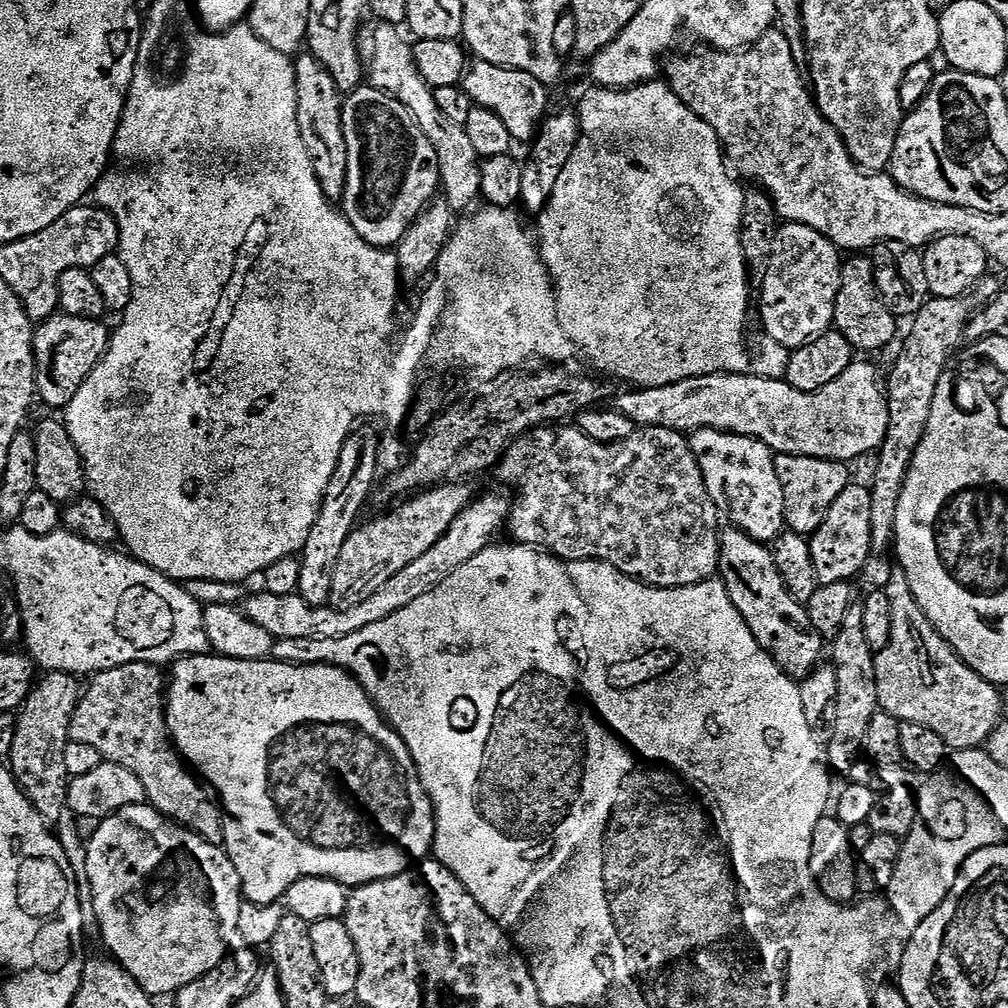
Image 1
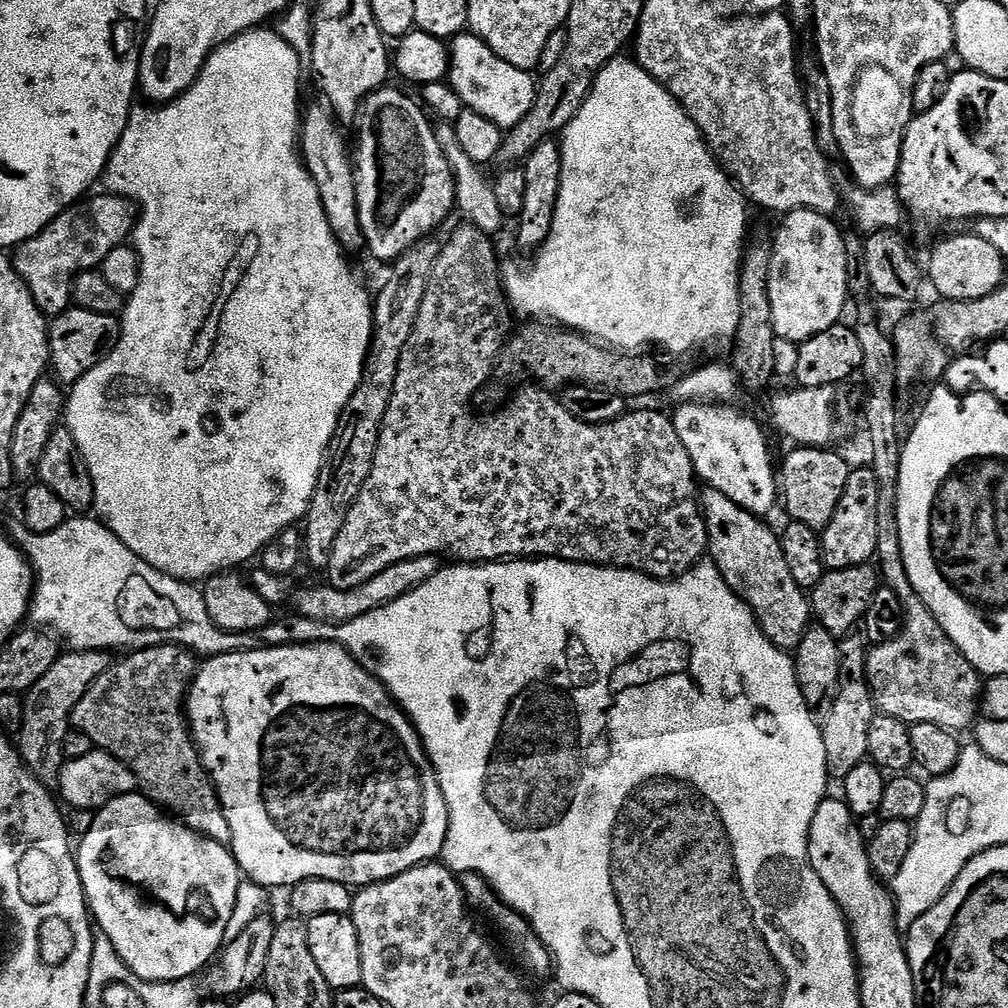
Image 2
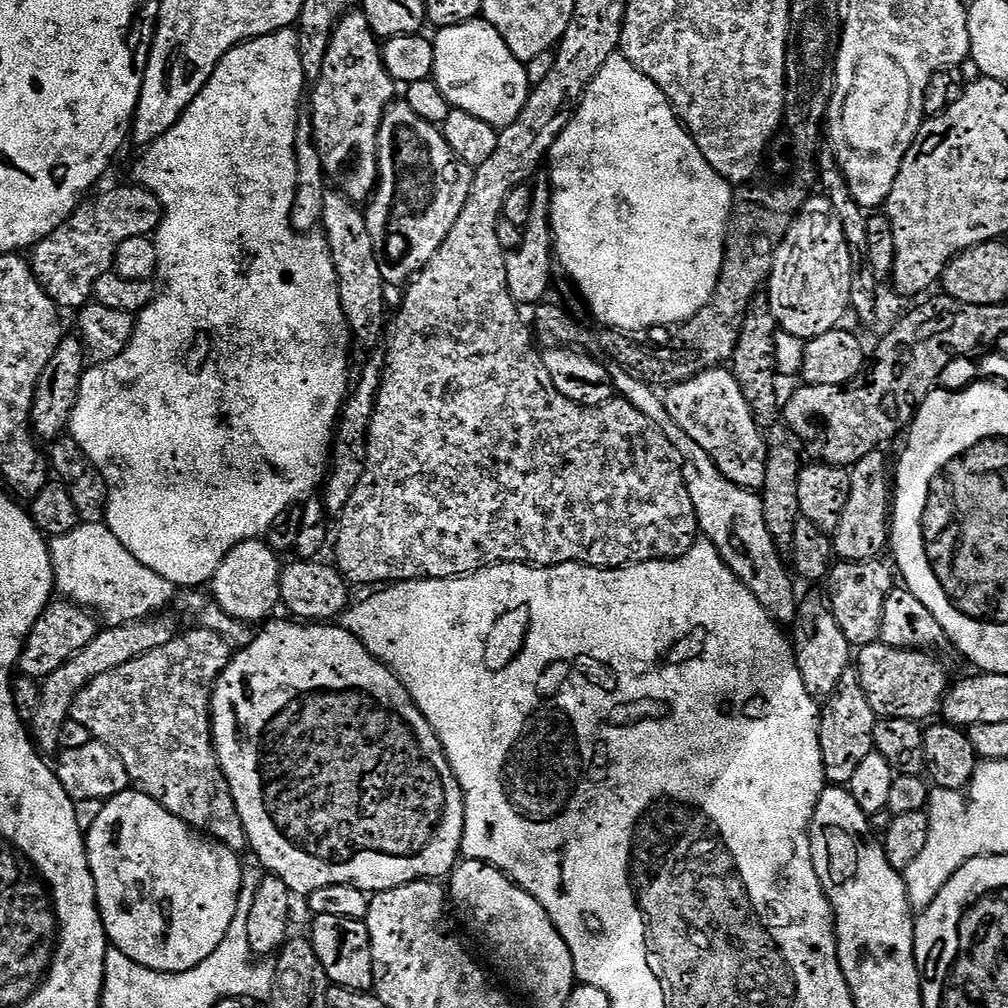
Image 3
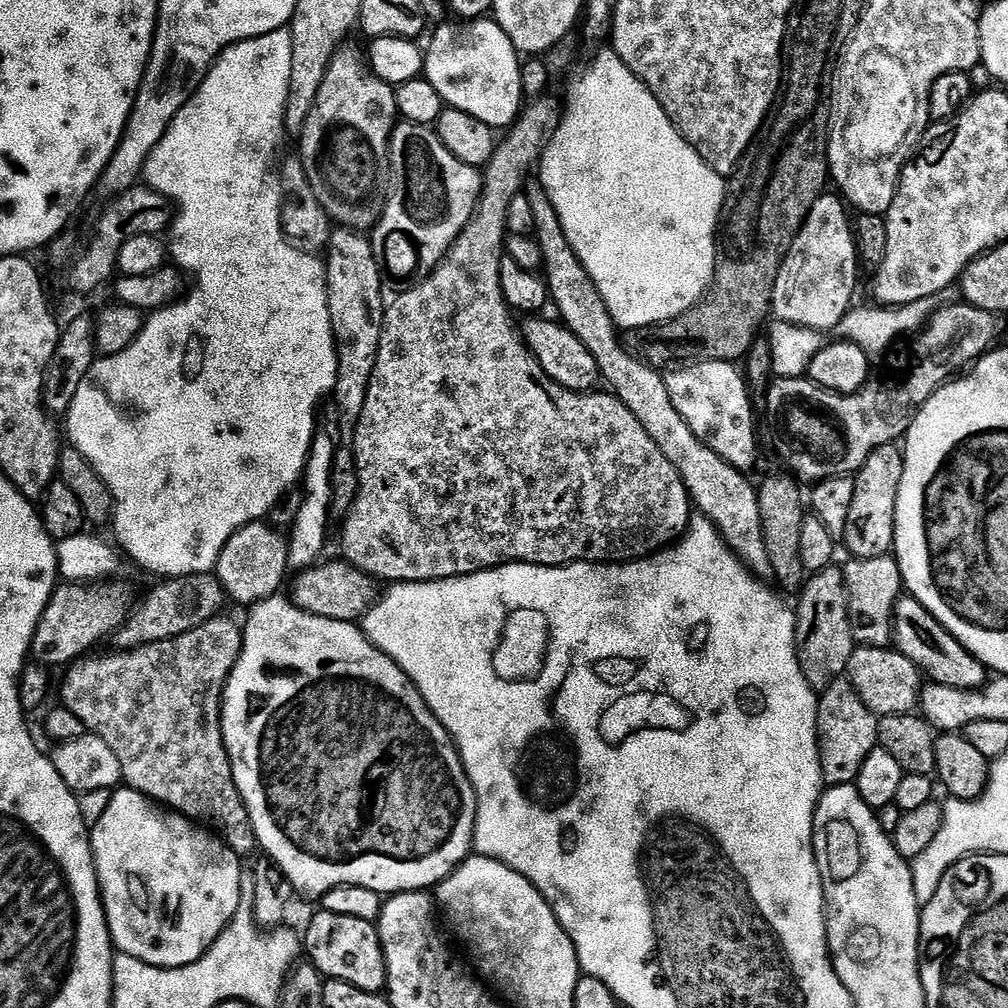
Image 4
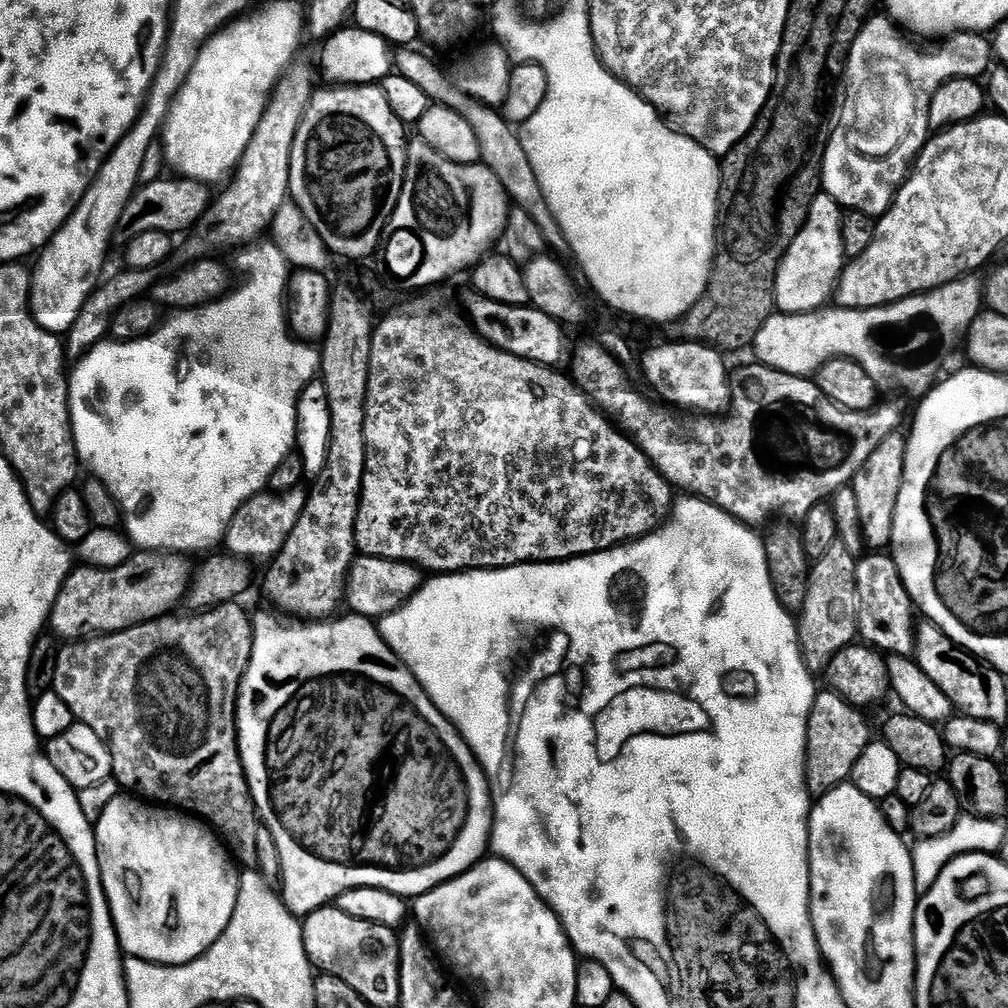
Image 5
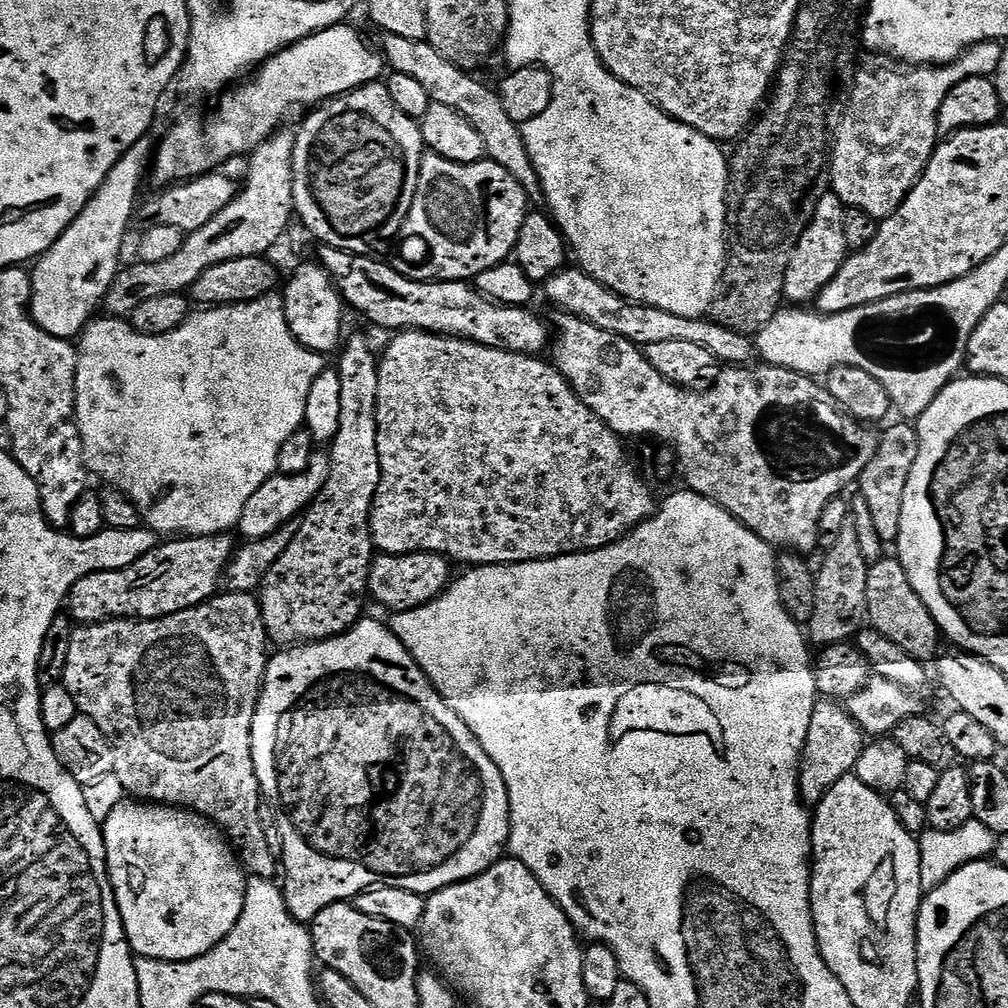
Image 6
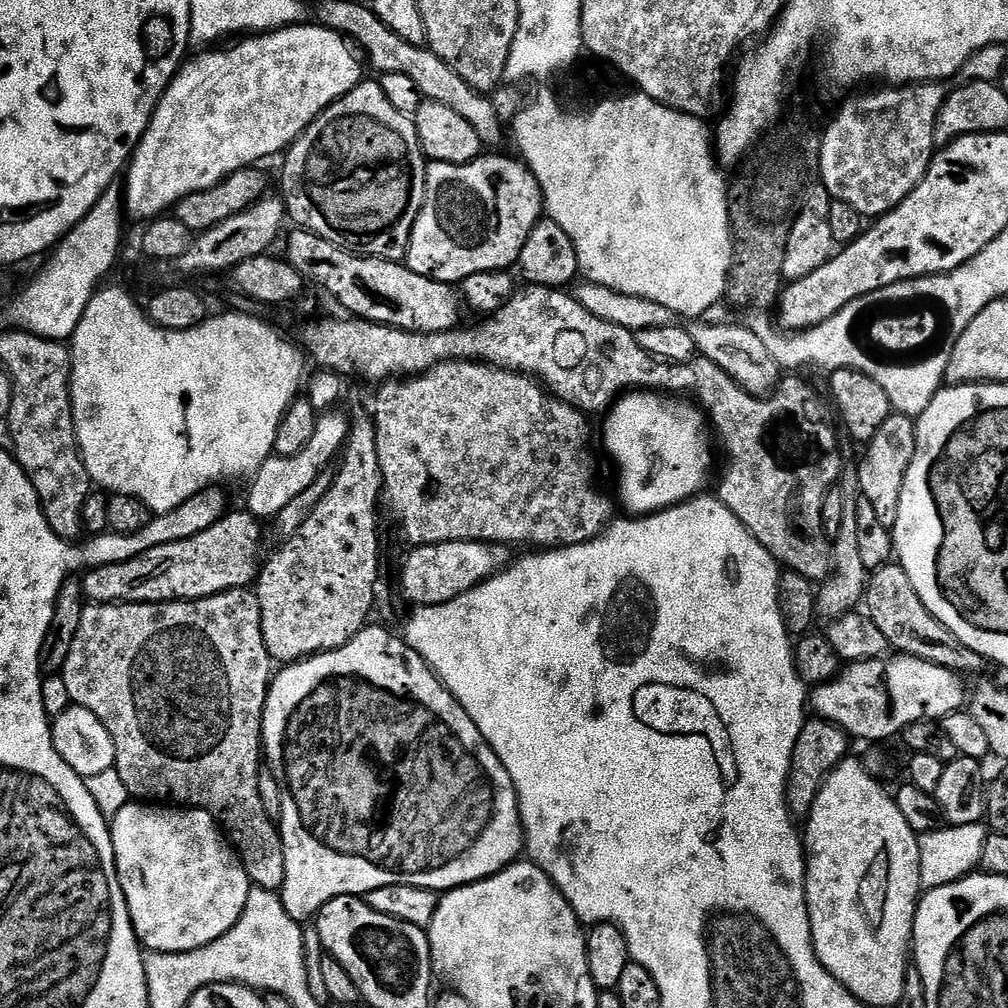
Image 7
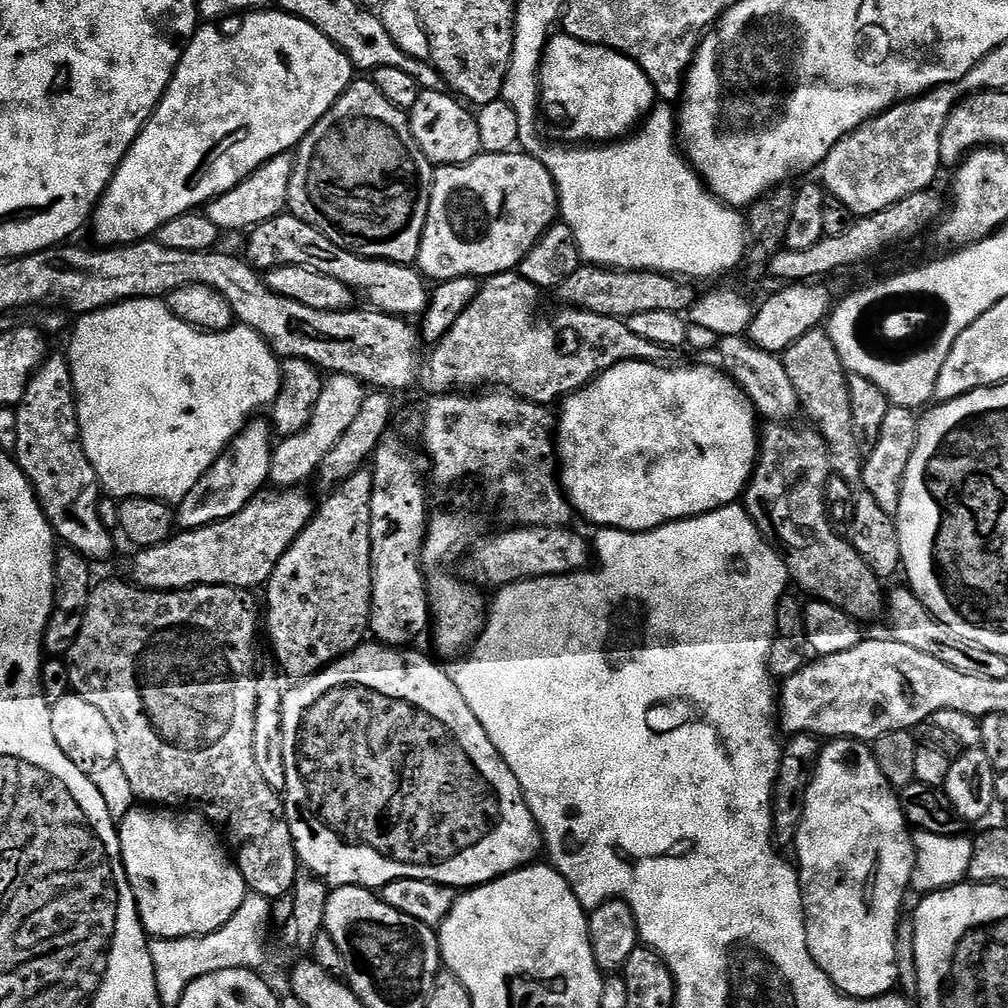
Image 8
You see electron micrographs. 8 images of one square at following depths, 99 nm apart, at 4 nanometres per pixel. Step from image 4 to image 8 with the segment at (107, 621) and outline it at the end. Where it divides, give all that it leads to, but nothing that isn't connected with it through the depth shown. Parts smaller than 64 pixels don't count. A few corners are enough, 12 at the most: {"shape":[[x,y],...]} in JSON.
{"shape":[[299,487],[135,553],[149,592],[253,590],[302,534]]}

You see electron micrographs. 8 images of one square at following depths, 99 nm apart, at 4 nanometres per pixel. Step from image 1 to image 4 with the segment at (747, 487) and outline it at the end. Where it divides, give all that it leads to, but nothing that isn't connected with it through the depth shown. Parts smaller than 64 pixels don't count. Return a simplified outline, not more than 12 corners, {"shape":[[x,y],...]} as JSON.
{"shape":[[726,360],[665,371],[686,426],[736,468],[756,460],[749,385]]}

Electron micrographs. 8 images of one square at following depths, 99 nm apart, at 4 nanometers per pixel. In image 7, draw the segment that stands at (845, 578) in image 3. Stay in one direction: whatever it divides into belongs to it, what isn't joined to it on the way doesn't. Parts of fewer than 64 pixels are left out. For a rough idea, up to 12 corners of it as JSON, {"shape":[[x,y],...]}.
{"shape":[[898,562],[875,569],[866,614],[897,653],[957,674],[970,650],[918,598]]}

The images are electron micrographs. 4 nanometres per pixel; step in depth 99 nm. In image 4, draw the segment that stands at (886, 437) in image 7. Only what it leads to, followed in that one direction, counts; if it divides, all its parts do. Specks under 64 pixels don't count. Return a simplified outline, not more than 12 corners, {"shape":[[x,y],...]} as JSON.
{"shape":[[878,446],[855,473],[843,547],[878,558],[896,543],[904,454]]}

